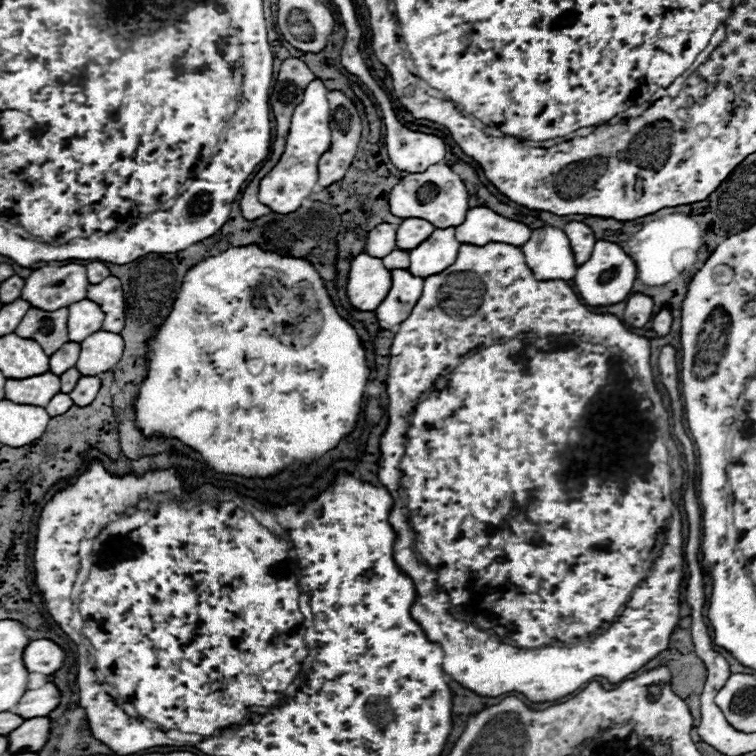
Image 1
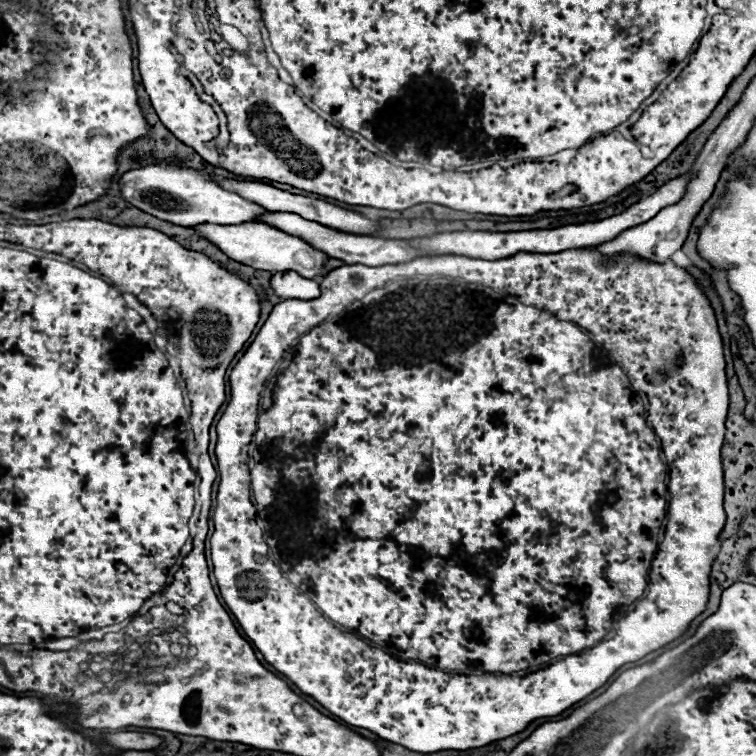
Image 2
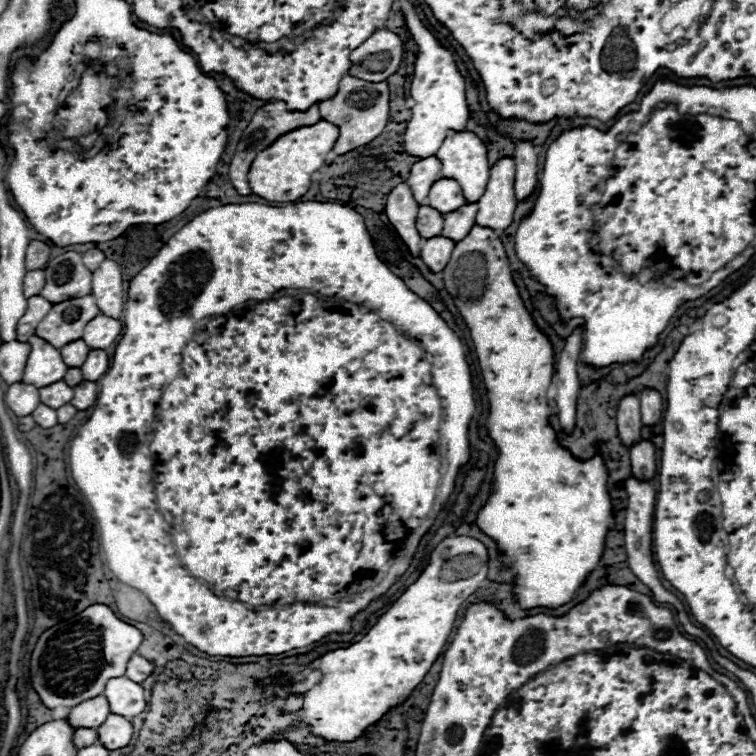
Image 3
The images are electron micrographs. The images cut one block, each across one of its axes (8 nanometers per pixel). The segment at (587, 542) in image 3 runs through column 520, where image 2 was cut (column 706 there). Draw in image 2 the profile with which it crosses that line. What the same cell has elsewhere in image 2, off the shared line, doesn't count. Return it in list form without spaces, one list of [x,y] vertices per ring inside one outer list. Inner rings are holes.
[[[580,248],[580,250],[564,250],[564,252],[558,252],[558,254],[528,254],[528,252],[520,252],[520,254],[514,254],[514,256],[510,256],[510,258],[502,258],[502,260],[480,260],[480,258],[468,258],[468,256],[466,256],[466,258],[464,258],[464,256],[454,256],[454,254],[450,254],[450,256],[436,256],[436,258],[416,258],[416,260],[412,260],[412,262],[406,262],[406,264],[396,264],[396,266],[394,266],[394,264],[384,264],[384,266],[364,266],[364,264],[352,264],[352,266],[340,266],[340,268],[336,268],[336,270],[334,270],[334,272],[330,272],[330,274],[328,274],[328,276],[324,276],[324,278],[322,278],[322,294],[320,294],[320,296],[318,296],[318,298],[316,298],[316,300],[284,300],[284,302],[280,302],[280,304],[276,304],[276,306],[274,306],[274,310],[272,310],[272,314],[270,314],[270,316],[268,316],[268,320],[266,320],[266,322],[264,322],[264,324],[262,324],[262,328],[260,328],[260,330],[258,330],[258,334],[256,334],[256,338],[254,338],[254,342],[252,342],[252,344],[250,344],[250,346],[248,346],[248,350],[246,350],[246,354],[244,354],[244,356],[242,356],[242,358],[240,358],[240,360],[238,360],[238,364],[236,364],[236,366],[234,366],[234,368],[232,368],[232,372],[230,372],[230,388],[232,388],[232,390],[230,390],[230,402],[228,402],[228,406],[226,406],[226,410],[224,410],[224,414],[222,414],[222,418],[220,418],[220,422],[218,422],[218,426],[216,426],[216,430],[218,430],[218,444],[216,444],[216,456],[218,456],[218,468],[220,468],[220,486],[218,486],[218,496],[216,496],[216,500],[218,500],[218,502],[216,502],[216,508],[214,508],[214,524],[216,524],[216,528],[214,528],[214,534],[212,534],[212,538],[210,538],[210,544],[212,544],[212,564],[214,564],[214,574],[216,574],[216,580],[218,580],[218,586],[220,586],[220,594],[222,594],[222,598],[224,598],[224,602],[226,602],[226,606],[228,606],[228,608],[232,608],[232,614],[234,614],[234,618],[236,618],[236,622],[238,622],[238,624],[240,624],[240,628],[242,628],[242,630],[244,630],[244,632],[246,632],[246,636],[248,636],[248,638],[250,638],[250,640],[252,640],[252,642],[254,642],[254,646],[256,646],[256,648],[258,648],[258,650],[260,650],[260,652],[262,652],[262,656],[264,656],[264,658],[266,658],[266,662],[268,662],[268,664],[270,664],[270,666],[274,666],[274,668],[276,668],[276,670],[278,670],[278,672],[280,672],[280,674],[284,674],[284,676],[286,676],[286,678],[288,678],[288,680],[290,680],[290,682],[294,682],[294,684],[296,684],[296,686],[298,686],[298,688],[300,688],[300,690],[302,690],[302,692],[304,692],[304,694],[310,694],[310,696],[312,696],[312,698],[314,698],[314,700],[318,700],[318,702],[320,702],[320,704],[322,704],[322,706],[324,706],[324,708],[326,708],[326,710],[328,710],[328,712],[331,712],[331,713],[332,713],[332,714],[334,714],[334,716],[337,716],[337,717],[338,717],[338,718],[342,718],[342,720],[344,720],[344,722],[348,722],[348,724],[352,724],[352,726],[360,726],[360,728],[368,728],[368,730],[370,730],[370,732],[374,732],[374,734],[378,734],[378,736],[380,736],[380,738],[384,738],[384,740],[388,740],[388,742],[394,742],[394,744],[400,744],[400,746],[404,746],[404,748],[408,748],[408,750],[414,750],[414,752],[440,752],[440,750],[470,750],[470,748],[482,748],[482,746],[488,746],[488,744],[490,744],[490,742],[496,742],[496,740],[504,740],[504,738],[508,738],[508,736],[514,736],[514,734],[518,734],[518,732],[520,732],[520,730],[524,730],[524,729],[525,729],[525,728],[526,728],[526,727],[527,727],[527,726],[528,726],[528,724],[530,724],[530,722],[534,722],[534,720],[536,720],[536,718],[544,718],[544,716],[558,716],[558,714],[562,714],[562,712],[564,712],[564,710],[568,710],[568,708],[572,708],[572,706],[574,706],[574,704],[576,704],[576,702],[580,702],[580,700],[584,700],[584,698],[586,698],[586,696],[590,696],[590,694],[592,694],[592,692],[594,692],[594,690],[598,690],[598,688],[602,688],[602,686],[604,686],[604,684],[606,684],[606,682],[608,682],[608,680],[610,680],[610,676],[612,676],[612,674],[614,674],[614,672],[616,672],[616,670],[618,670],[618,666],[616,666],[616,664],[618,664],[618,662],[620,662],[620,666],[622,666],[622,664],[626,664],[626,662],[636,662],[636,660],[640,660],[640,658],[642,658],[642,656],[646,656],[646,654],[650,654],[650,652],[654,652],[654,650],[658,650],[658,648],[662,648],[662,646],[664,646],[664,644],[668,644],[668,642],[672,642],[672,640],[674,640],[674,638],[678,638],[678,636],[680,636],[680,634],[684,634],[684,630],[686,630],[686,628],[688,628],[688,624],[690,624],[690,622],[692,622],[692,620],[694,620],[694,618],[696,618],[696,616],[698,616],[698,614],[700,614],[700,612],[704,612],[704,608],[706,608],[706,604],[708,604],[708,592],[710,592],[710,588],[708,588],[708,584],[710,584],[710,570],[712,570],[712,562],[714,562],[714,560],[712,560],[712,556],[710,556],[710,554],[712,554],[712,552],[710,552],[710,550],[712,550],[712,548],[714,548],[714,546],[718,546],[718,538],[720,538],[720,532],[722,532],[722,528],[724,528],[724,522],[726,522],[726,514],[724,514],[724,508],[722,508],[722,500],[724,500],[724,478],[722,478],[722,464],[720,464],[720,446],[722,446],[722,442],[724,442],[724,422],[726,422],[726,414],[728,414],[728,380],[726,380],[726,372],[724,372],[724,366],[726,366],[726,362],[724,362],[724,352],[722,352],[722,338],[720,338],[720,334],[718,334],[718,324],[716,324],[716,316],[714,316],[714,312],[712,312],[712,308],[710,308],[710,302],[708,302],[708,298],[706,298],[706,296],[704,296],[704,292],[702,292],[702,290],[700,290],[700,288],[698,288],[698,284],[696,284],[696,282],[694,282],[694,278],[692,278],[692,276],[690,276],[690,274],[688,274],[688,272],[686,272],[686,270],[684,270],[684,268],[678,268],[678,266],[674,266],[674,262],[672,262],[672,260],[670,260],[670,262],[666,262],[666,264],[652,264],[652,262],[644,262],[644,260],[640,260],[640,258],[634,258],[634,256],[628,256],[628,254],[624,254],[624,256],[616,256],[616,258],[614,258],[614,262],[612,262],[612,264],[610,264],[610,266],[606,266],[606,264],[602,264],[602,256],[600,256],[600,254],[598,254],[598,252],[592,252],[592,250],[582,250],[582,248]],[[436,274],[438,274],[438,276],[440,276],[440,277],[449,277],[449,278],[440,278],[440,280],[414,280],[414,278],[412,278],[412,276],[436,276]],[[458,278],[466,278],[466,280],[470,280],[470,282],[476,282],[476,284],[468,284],[468,282],[460,282],[460,280],[458,280]],[[404,279],[410,279],[410,280],[404,280]],[[399,280],[400,280],[400,282],[395,282],[395,281],[399,281]],[[389,283],[392,283],[392,284],[389,284]],[[387,284],[388,284],[388,286],[386,286],[386,285],[387,285]],[[480,284],[482,284],[482,286],[480,286]],[[385,286],[386,286],[386,288],[384,288],[384,287],[385,287]],[[486,287],[488,287],[488,288],[486,288]],[[376,288],[378,288],[378,290],[376,290]],[[490,288],[491,288],[491,289],[492,289],[492,290],[494,290],[494,291],[495,291],[495,292],[497,292],[497,293],[499,293],[499,294],[501,294],[501,295],[503,295],[503,296],[514,296],[514,298],[518,298],[518,300],[520,300],[520,302],[522,302],[522,304],[520,304],[520,302],[516,302],[516,304],[506,304],[506,302],[502,302],[502,300],[498,300],[498,298],[496,298],[496,294],[494,294],[494,292],[492,292],[492,290],[490,290]],[[368,292],[370,292],[370,294],[368,294]],[[364,294],[366,294],[366,296],[364,296]],[[360,296],[364,296],[364,298],[362,298],[362,300],[360,300]],[[355,301],[358,301],[358,302],[355,302]],[[353,302],[354,302],[354,304],[352,304],[352,303],[353,303]],[[524,304],[528,304],[528,306],[524,306]],[[532,306],[534,306],[534,308],[532,308]],[[536,308],[540,308],[540,310],[536,310]],[[345,309],[348,309],[348,310],[346,310],[346,314],[344,314],[344,316],[342,316],[342,318],[340,318],[340,320],[336,320],[336,322],[324,322],[324,324],[320,324],[320,322],[322,322],[322,320],[324,320],[324,318],[326,318],[326,316],[334,316],[334,315],[339,315],[339,314],[341,314],[341,313],[343,313],[343,312],[344,312],[344,310],[345,310]],[[544,310],[546,310],[546,312],[544,312]],[[550,312],[552,312],[552,314],[550,314]],[[556,316],[558,316],[558,318],[560,318],[560,320],[558,320],[558,318],[556,318]],[[566,320],[568,320],[568,322],[566,322]],[[572,322],[576,322],[576,324],[578,324],[578,326],[582,326],[582,328],[586,328],[586,330],[588,330],[588,332],[590,332],[590,334],[592,334],[592,336],[594,336],[594,340],[596,340],[596,342],[598,342],[598,344],[602,344],[602,346],[604,346],[604,348],[606,348],[606,350],[608,350],[608,354],[610,354],[610,356],[612,356],[612,358],[614,358],[614,360],[616,360],[616,362],[618,362],[618,364],[620,364],[620,366],[622,366],[622,368],[624,368],[624,370],[622,370],[622,368],[620,368],[620,366],[618,366],[618,364],[616,364],[616,362],[614,362],[614,360],[610,360],[610,356],[608,356],[608,354],[606,354],[606,352],[604,352],[604,350],[602,350],[602,348],[598,348],[598,346],[596,346],[596,344],[594,344],[594,342],[592,342],[592,340],[590,340],[590,336],[588,336],[588,334],[586,334],[586,332],[584,332],[584,330],[582,330],[582,328],[578,328],[578,326],[576,326],[576,324],[572,324]],[[316,324],[320,324],[320,326],[316,326]],[[312,328],[314,328],[314,330],[312,330]],[[308,330],[310,330],[310,332],[308,332]],[[307,332],[308,332],[308,334],[306,334],[306,336],[303,336],[303,335],[304,335],[304,334],[305,334],[305,333],[307,333]],[[301,336],[302,336],[302,338],[300,338],[300,337],[301,337]],[[298,338],[300,338],[300,342],[298,342],[298,346],[296,346],[296,352],[294,352],[294,356],[292,356],[292,358],[290,358],[290,360],[288,360],[288,364],[286,364],[286,360],[282,360],[282,362],[280,362],[280,364],[278,364],[278,366],[276,366],[276,370],[273,370],[273,369],[274,369],[274,364],[276,364],[276,363],[277,363],[277,362],[278,362],[278,361],[279,361],[279,360],[281,360],[281,359],[282,359],[282,356],[284,356],[284,351],[285,351],[285,350],[287,350],[287,349],[288,349],[288,348],[289,348],[289,347],[291,347],[291,346],[292,346],[292,345],[293,345],[293,344],[294,344],[294,343],[295,343],[295,341],[296,341],[296,340],[297,340],[297,339],[298,339]],[[588,356],[590,356],[590,358],[588,358]],[[624,372],[626,372],[626,374],[628,374],[628,376],[630,376],[630,380],[632,380],[632,384],[634,384],[634,388],[636,388],[636,390],[642,390],[642,392],[644,392],[644,394],[646,394],[646,396],[648,396],[648,404],[646,404],[646,414],[648,414],[648,416],[646,416],[646,418],[644,418],[644,404],[642,404],[642,398],[640,398],[640,394],[638,394],[638,392],[636,392],[636,390],[634,390],[634,388],[632,388],[632,384],[630,384],[630,380],[628,380],[628,376],[626,376],[626,374],[624,374]],[[522,374],[524,374],[524,376],[522,376]],[[271,376],[272,376],[272,380],[270,380],[270,378],[269,378],[269,377],[271,377]],[[260,388],[262,388],[262,392],[260,392]],[[259,398],[260,398],[260,404],[259,404]],[[259,409],[260,409],[260,412],[259,412]],[[257,417],[258,417],[258,418],[257,418]],[[646,420],[648,420],[648,422],[646,422]],[[648,424],[650,424],[650,426],[652,426],[652,428],[654,428],[654,430],[652,430],[652,428],[650,428],[650,426],[648,426]],[[254,428],[256,428],[256,432],[254,432]],[[310,430],[312,430],[312,432],[310,432]],[[654,432],[656,432],[656,434],[654,434]],[[656,436],[658,436],[658,438],[660,438],[660,442],[662,442],[662,452],[664,452],[664,456],[666,456],[666,462],[668,462],[668,467],[667,467],[667,465],[666,465],[666,463],[665,463],[665,462],[663,462],[663,461],[662,461],[662,458],[661,458],[661,451],[660,451],[660,442],[658,442],[658,438],[656,438]],[[250,442],[252,442],[252,444],[250,444]],[[248,444],[250,444],[250,448],[248,448]],[[584,444],[588,444],[588,446],[584,446]],[[246,462],[248,462],[248,466],[246,466]],[[252,464],[254,464],[254,466],[252,466]],[[248,470],[250,470],[250,472],[248,472]],[[667,474],[668,474],[668,480],[670,480],[670,482],[668,482],[668,493],[667,493],[667,486],[666,486],[666,478],[665,478],[665,477],[664,477],[664,476],[667,476]],[[288,476],[292,476],[292,480],[288,480]],[[250,484],[252,484],[252,502],[250,502]],[[334,490],[336,490],[336,518],[334,518]],[[668,494],[670,494],[670,504],[668,504],[668,524],[666,524],[666,530],[664,530],[664,540],[662,540],[662,544],[660,544],[660,546],[658,546],[658,532],[660,532],[660,526],[662,526],[662,520],[664,520],[664,518],[665,518],[665,515],[666,515],[666,508],[667,508],[667,503],[668,503],[668,502],[667,502],[667,501],[668,501]],[[260,498],[262,498],[262,500],[260,500]],[[272,498],[274,498],[274,500],[272,500]],[[650,500],[652,500],[652,504],[650,504]],[[654,500],[658,500],[658,502],[654,502]],[[350,504],[352,504],[352,520],[350,520]],[[254,506],[256,506],[256,508],[254,508]],[[650,506],[652,506],[652,508],[650,508]],[[644,508],[648,508],[648,510],[644,510]],[[652,510],[654,510],[654,512],[652,512]],[[256,514],[258,514],[258,526],[256,526]],[[284,515],[285,515],[285,516],[284,516]],[[291,515],[293,515],[293,516],[291,516]],[[260,530],[262,530],[262,532],[260,532]],[[262,538],[264,538],[264,540],[262,540]],[[306,542],[308,542],[308,546],[306,546]],[[266,544],[268,544],[268,546],[266,546]],[[268,548],[270,548],[270,556],[272,556],[272,560],[270,560],[270,558],[268,558]],[[656,548],[658,548],[658,552],[656,552]],[[652,554],[656,554],[656,556],[654,556],[654,562],[652,562]],[[292,560],[296,560],[296,565],[295,565],[295,566],[294,566],[294,568],[292,568]],[[650,562],[652,562],[652,568],[650,568],[650,574],[648,574],[648,566],[650,566]],[[284,568],[291,568],[291,569],[296,569],[296,586],[298,586],[298,588],[300,588],[300,590],[302,590],[302,594],[300,594],[300,592],[298,592],[298,588],[296,588],[296,586],[292,586],[292,584],[288,584],[288,582],[286,582],[286,578],[284,578],[284,576],[282,576],[282,574],[284,574]],[[646,578],[650,578],[650,580],[648,580],[648,592],[646,592],[646,596],[644,596],[644,598],[642,598],[642,600],[638,600],[638,598],[640,598],[640,592],[644,592],[644,588],[646,588]],[[260,590],[262,590],[262,608],[260,608],[260,610],[258,610],[258,600],[260,600]],[[304,594],[310,594],[310,600],[314,600],[314,602],[316,602],[316,606],[318,606],[318,608],[320,608],[320,610],[322,610],[322,612],[324,612],[324,614],[326,614],[326,616],[328,616],[328,618],[330,618],[330,620],[334,620],[334,622],[338,622],[338,624],[344,624],[344,628],[348,628],[348,630],[352,630],[352,632],[356,632],[356,633],[357,633],[357,634],[358,634],[358,636],[360,636],[360,637],[362,637],[362,638],[366,638],[366,640],[372,640],[372,642],[374,642],[374,644],[378,644],[378,646],[382,646],[382,648],[384,648],[384,651],[383,651],[383,650],[381,650],[381,649],[379,649],[379,648],[375,648],[375,647],[372,647],[372,646],[368,646],[368,644],[366,644],[366,642],[364,642],[364,640],[360,640],[360,638],[356,638],[356,636],[354,636],[354,634],[348,634],[348,632],[340,632],[340,630],[338,630],[338,628],[334,628],[334,626],[332,626],[332,624],[330,624],[330,622],[328,622],[328,620],[326,620],[326,618],[324,618],[324,616],[322,616],[322,612],[320,612],[320,610],[318,610],[318,608],[316,608],[316,606],[314,606],[314,604],[312,604],[312,602],[310,602],[310,600],[308,600],[308,598],[306,598],[306,596],[304,596]],[[636,600],[638,600],[638,604],[636,604],[636,608],[634,608],[634,610],[632,610],[632,612],[628,612],[628,608],[632,608],[632,604],[634,604],[634,602],[636,602]],[[536,606],[538,606],[538,608],[536,608]],[[624,612],[628,612],[628,616],[624,616]],[[260,614],[262,614],[262,616],[260,616]],[[622,616],[624,616],[624,618],[622,618]],[[618,618],[622,618],[622,622],[618,622],[618,630],[616,630],[616,636],[614,636],[614,638],[610,638],[610,640],[604,640],[604,638],[606,638],[606,634],[610,634],[610,630],[612,630],[612,624],[614,624],[614,620],[618,620]],[[324,620],[326,620],[326,622],[324,622]],[[546,622],[566,622],[566,624],[546,624]],[[356,624],[358,624],[358,626],[356,626]],[[284,634],[286,634],[286,636],[284,636]],[[276,638],[278,638],[278,642],[276,642]],[[602,640],[604,640],[604,642],[602,642]],[[598,642],[600,642],[600,644],[598,644]],[[592,646],[594,646],[594,648],[598,648],[598,650],[602,650],[602,662],[606,662],[606,664],[590,664],[590,650],[594,650],[594,648],[592,648]],[[586,648],[588,648],[588,654],[582,654],[582,650],[586,650]],[[386,652],[388,652],[388,654],[386,654]],[[578,652],[580,652],[580,654],[578,654]],[[389,654],[390,654],[390,655],[389,655]],[[566,654],[570,654],[570,655],[566,655]],[[392,656],[394,656],[394,657],[392,657]],[[556,656],[563,656],[563,657],[560,657],[560,660],[559,660],[559,659],[554,659],[554,660],[552,660],[552,658],[556,658]],[[396,658],[406,658],[406,660],[420,660],[420,662],[428,662],[428,664],[430,664],[430,662],[432,662],[432,666],[436,666],[436,668],[442,668],[442,670],[478,670],[478,672],[502,672],[502,674],[501,674],[501,675],[500,675],[500,674],[493,674],[493,673],[483,673],[483,674],[481,674],[481,675],[472,675],[472,676],[467,676],[467,675],[464,675],[464,674],[454,674],[454,675],[453,675],[453,676],[452,676],[452,675],[451,675],[451,674],[450,674],[450,673],[448,673],[448,672],[444,672],[444,671],[442,671],[442,670],[437,670],[437,669],[431,669],[431,668],[426,668],[426,666],[425,666],[425,665],[424,665],[424,664],[421,664],[421,663],[419,663],[419,662],[416,662],[416,661],[406,661],[406,662],[405,662],[405,661],[400,661],[400,660],[398,660],[398,659],[396,659]],[[292,660],[294,660],[294,662],[292,662]],[[296,660],[298,660],[298,662],[296,662]],[[550,660],[552,660],[552,662],[551,662],[551,664],[549,664],[549,665],[548,665],[548,666],[546,666],[546,668],[544,668],[544,669],[541,669],[541,670],[538,670],[538,671],[536,671],[536,672],[532,672],[532,673],[528,673],[528,674],[526,674],[526,675],[524,675],[524,676],[518,676],[518,674],[516,674],[516,673],[512,673],[512,672],[518,672],[518,670],[524,670],[524,668],[528,668],[528,666],[532,666],[532,664],[534,664],[534,662],[550,662]],[[462,666],[464,666],[464,668],[462,668]],[[509,674],[510,674],[510,675],[509,675]],[[404,706],[406,706],[406,708],[404,708]]]

